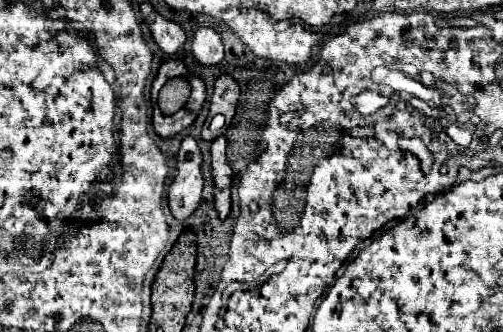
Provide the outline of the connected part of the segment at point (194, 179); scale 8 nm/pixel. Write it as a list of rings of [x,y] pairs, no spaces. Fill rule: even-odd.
[[[184,137],[178,151],[178,173],[168,191],[170,211],[178,221],[184,221],[200,203],[202,179],[202,153],[194,137]]]

